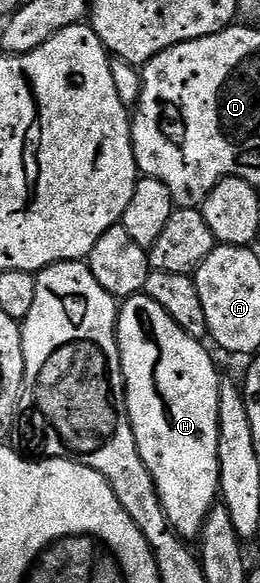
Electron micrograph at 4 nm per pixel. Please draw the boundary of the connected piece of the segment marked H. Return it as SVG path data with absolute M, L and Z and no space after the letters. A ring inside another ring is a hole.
M145 294L129 297L118 309L118 349L120 350L120 362L122 373L126 383L126 401L128 402L128 418L132 422L132 430L136 438L136 446L140 450L140 458L144 466L152 474L154 485L158 491L158 497L162 503L162 509L166 511L166 519L170 521L170 527L187 542L197 541L202 534L202 527L220 496L220 462L218 461L218 447L220 446L220 390L222 380L218 376L218 368L210 357L208 349L202 345L203 341L189 334L175 322L164 310L164 306L156 306L152 298Z

